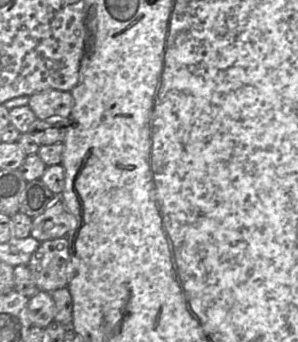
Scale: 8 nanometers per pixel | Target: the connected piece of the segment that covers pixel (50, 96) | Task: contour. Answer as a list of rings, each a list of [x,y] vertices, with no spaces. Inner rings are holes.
[[[47,89],[30,96],[27,105],[41,120],[47,118],[71,118],[73,107],[72,90]]]

